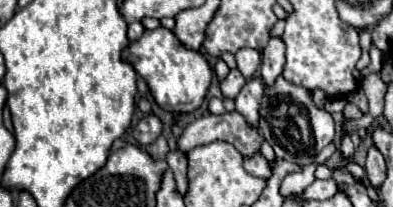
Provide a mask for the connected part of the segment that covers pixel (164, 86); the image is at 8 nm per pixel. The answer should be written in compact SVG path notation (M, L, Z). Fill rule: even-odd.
M165 27L145 31L137 41L129 43L123 51L123 59L147 81L157 105L169 113L191 113L199 109L213 77L207 59L199 51L185 49Z

